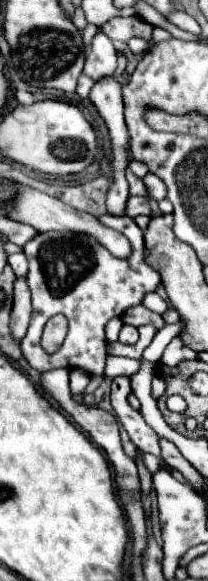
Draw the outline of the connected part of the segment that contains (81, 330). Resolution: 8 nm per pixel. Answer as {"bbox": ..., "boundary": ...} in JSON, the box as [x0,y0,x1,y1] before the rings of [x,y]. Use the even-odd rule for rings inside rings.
{"bbox":[23,214,161,374],"boundary":[[[101,214],[97,216],[103,226],[113,228],[131,242],[131,258],[115,258],[109,250],[99,246],[89,234],[63,234],[47,232],[37,234],[27,242],[27,260],[29,274],[27,284],[33,296],[33,316],[23,338],[23,356],[25,360],[47,372],[51,368],[85,368],[89,374],[103,374],[107,360],[107,338],[105,326],[111,318],[121,316],[127,308],[141,304],[147,292],[153,292],[161,284],[159,272],[155,272],[145,262],[145,242],[143,230],[129,216]],[[55,314],[63,314],[69,320],[69,332],[59,352],[47,354],[41,352],[41,332],[47,320]]]}

